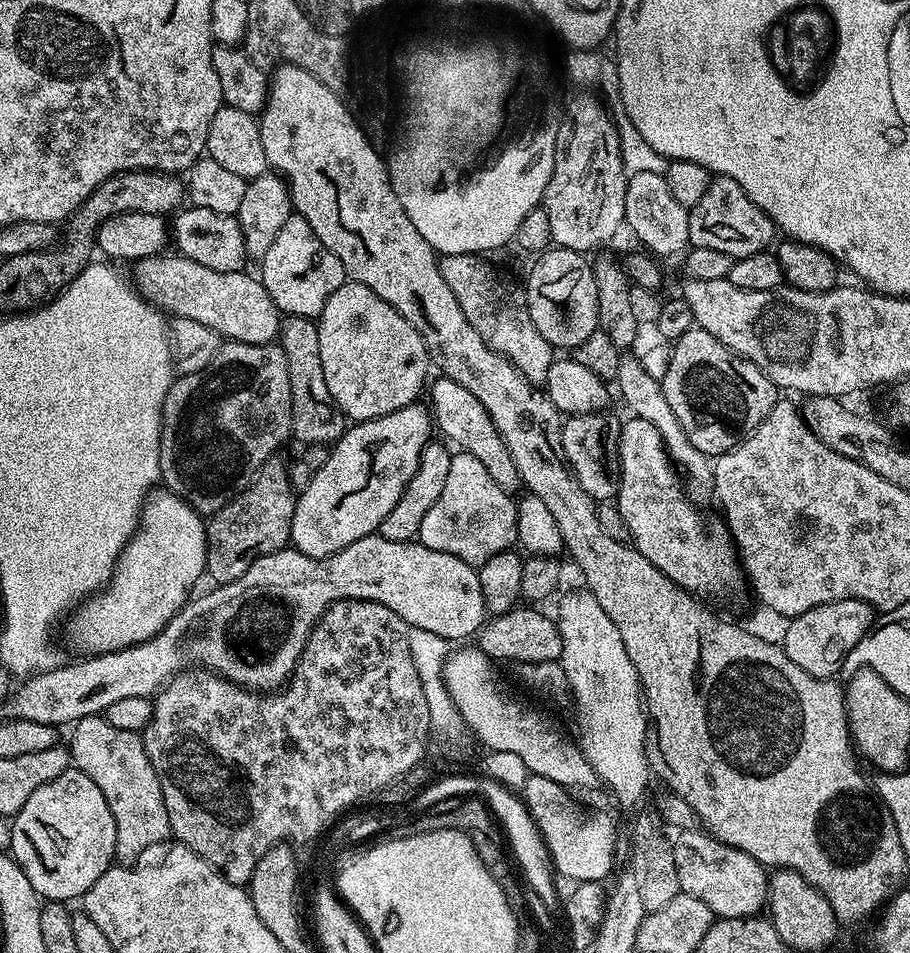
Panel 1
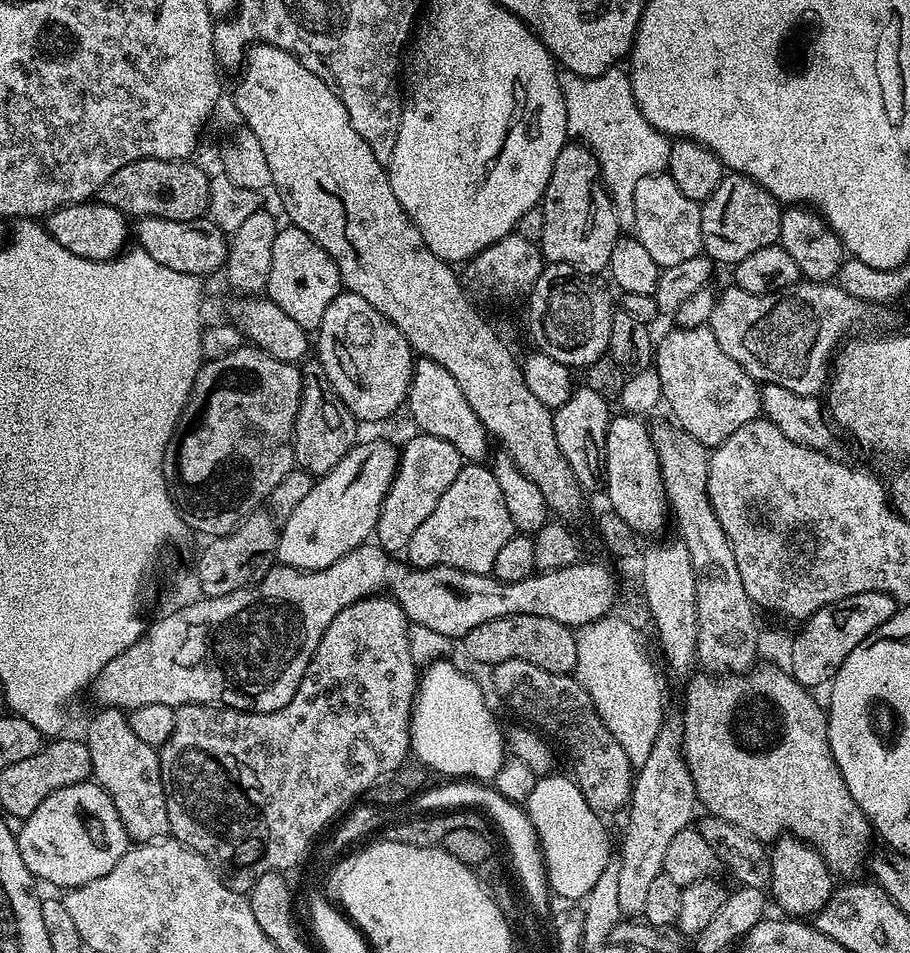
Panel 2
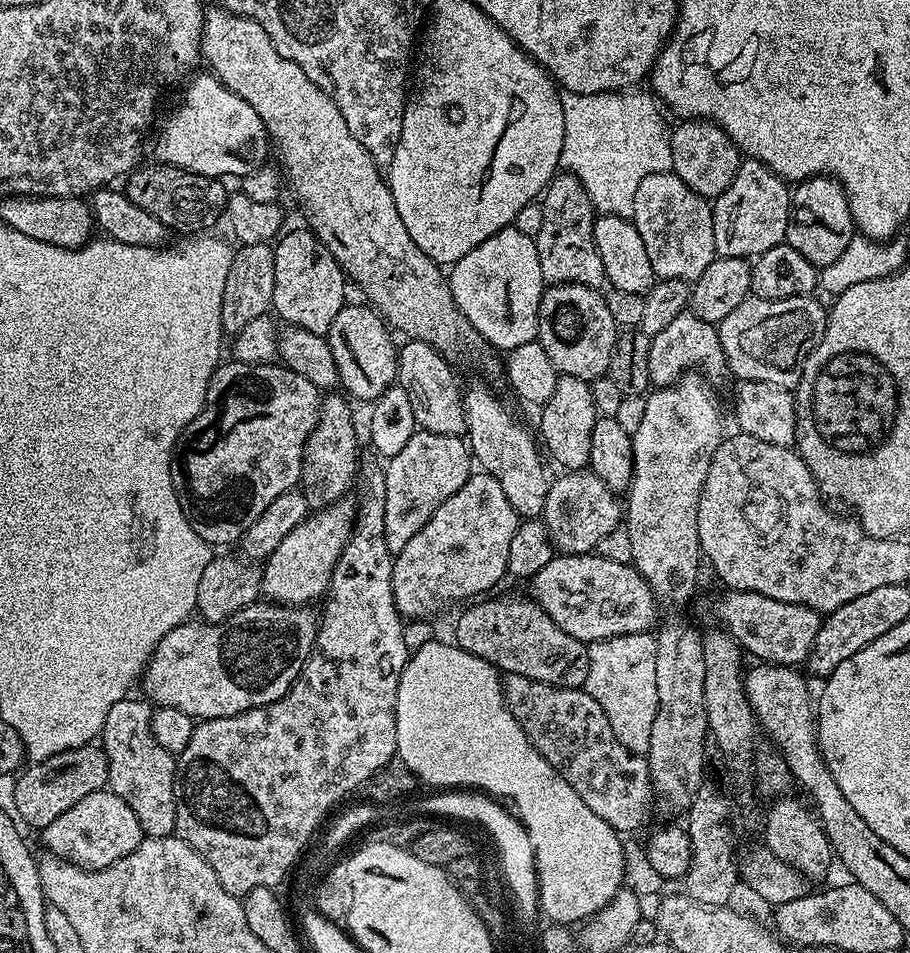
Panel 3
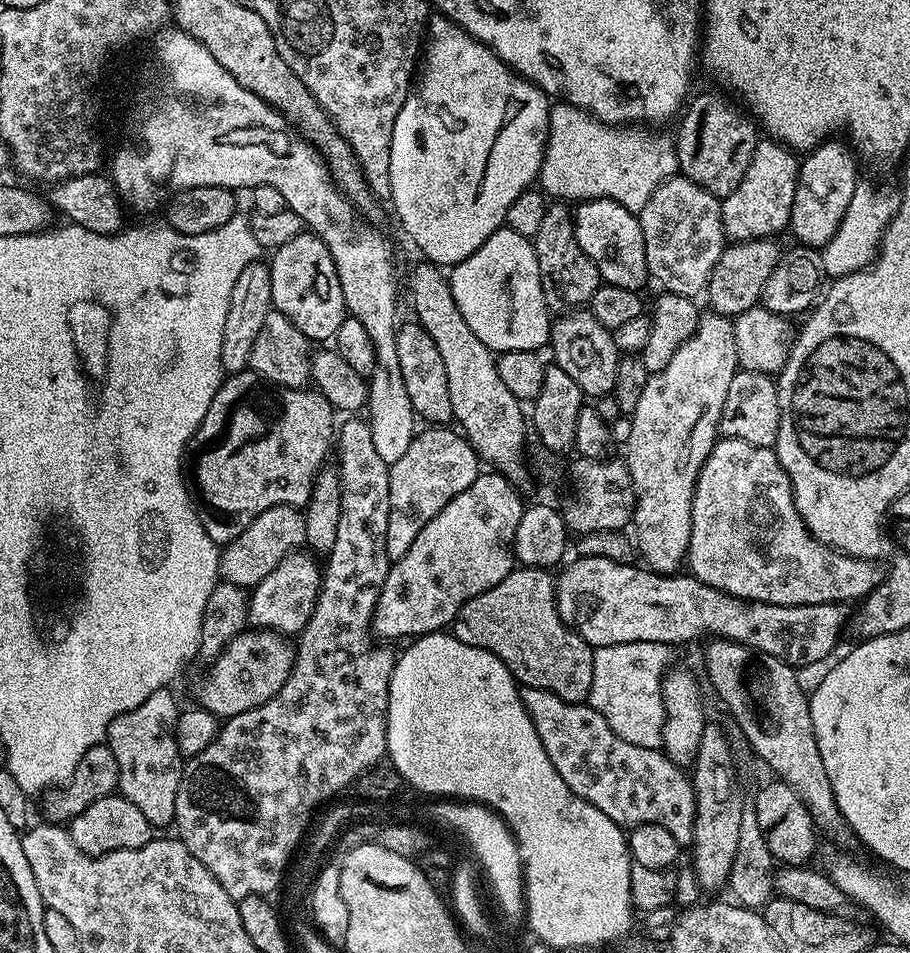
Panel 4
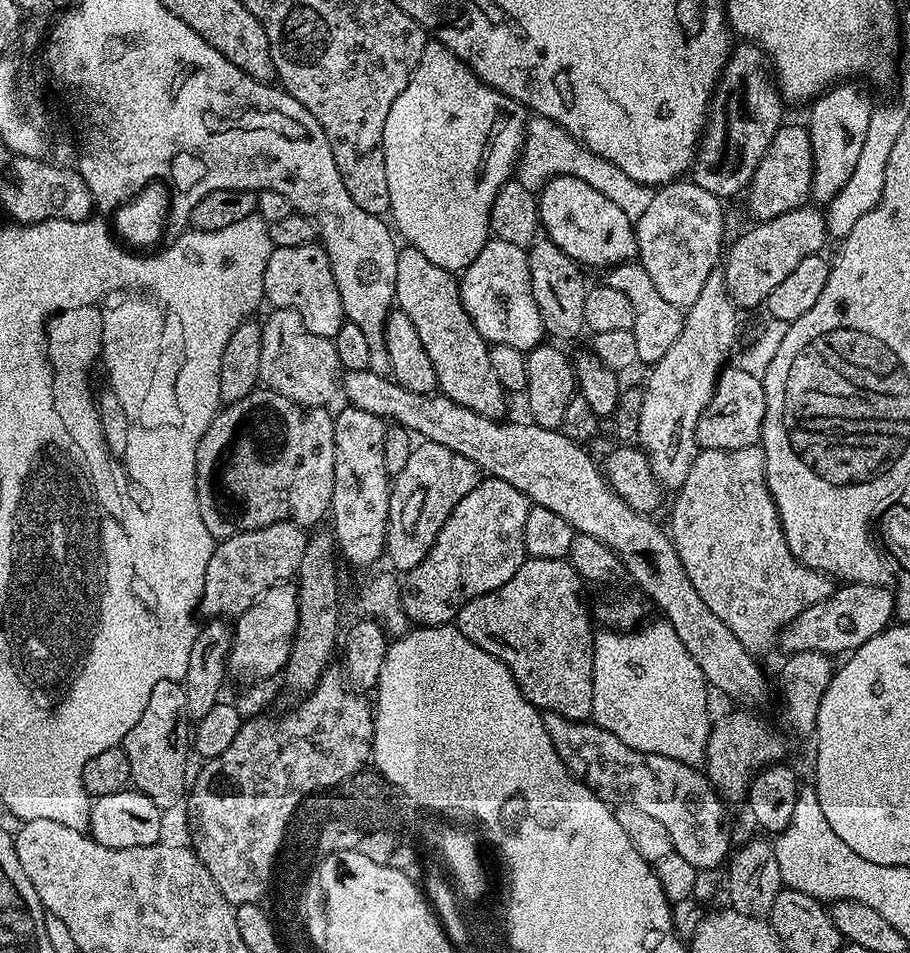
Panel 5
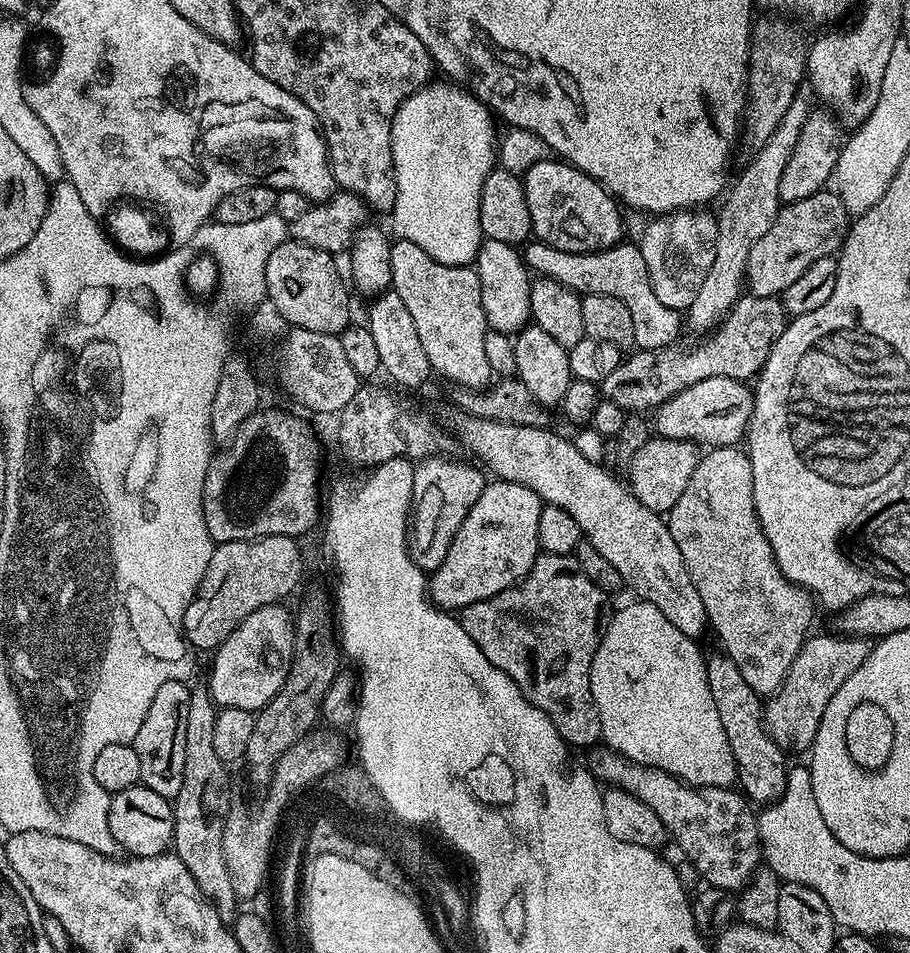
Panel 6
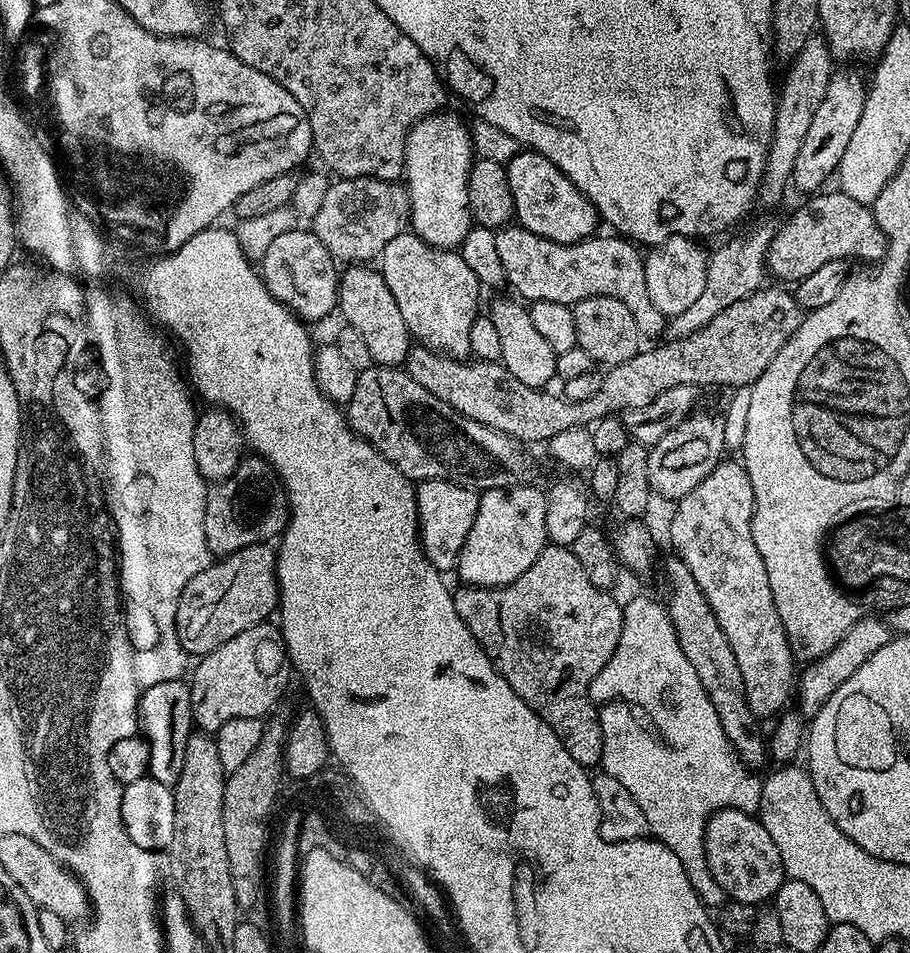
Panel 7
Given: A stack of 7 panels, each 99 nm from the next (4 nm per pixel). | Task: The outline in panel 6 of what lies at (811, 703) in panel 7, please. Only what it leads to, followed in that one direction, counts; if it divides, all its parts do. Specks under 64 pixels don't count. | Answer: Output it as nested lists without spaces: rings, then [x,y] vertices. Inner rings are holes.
[[[812,634],[805,639],[782,686],[773,696],[767,697],[763,705],[764,727],[768,729],[770,738],[789,753],[807,753],[811,749],[822,714],[826,714],[826,706],[830,706],[830,698],[838,694],[842,682],[846,682],[846,678],[850,678],[850,674],[854,674],[854,670],[858,670],[858,666],[862,666],[872,653],[872,644],[865,637],[831,635]]]

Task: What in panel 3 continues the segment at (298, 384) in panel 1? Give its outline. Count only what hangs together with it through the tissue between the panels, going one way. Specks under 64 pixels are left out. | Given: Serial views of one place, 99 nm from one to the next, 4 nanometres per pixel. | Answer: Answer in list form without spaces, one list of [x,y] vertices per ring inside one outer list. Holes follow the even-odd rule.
[[[336,394],[325,395],[320,401],[318,422],[314,426],[314,430],[304,447],[304,457],[302,458],[302,466],[300,467],[298,488],[304,494],[309,509],[312,510],[329,508],[332,504],[337,504],[338,501],[345,499],[349,495],[348,491],[351,488],[353,491],[354,481],[358,476],[358,461],[362,456],[360,444],[356,441],[356,420],[352,417],[351,408],[353,405],[343,395],[340,395],[341,397],[332,395]]]

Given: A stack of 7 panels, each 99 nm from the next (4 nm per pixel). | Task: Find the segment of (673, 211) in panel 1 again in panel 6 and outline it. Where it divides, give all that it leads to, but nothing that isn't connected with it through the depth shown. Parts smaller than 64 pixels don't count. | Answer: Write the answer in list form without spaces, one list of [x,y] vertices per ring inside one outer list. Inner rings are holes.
[[[681,210],[664,213],[651,219],[643,238],[638,242],[650,274],[654,294],[664,306],[676,311],[685,311],[694,300],[698,287],[714,262],[717,245],[717,224],[715,217],[704,210]]]

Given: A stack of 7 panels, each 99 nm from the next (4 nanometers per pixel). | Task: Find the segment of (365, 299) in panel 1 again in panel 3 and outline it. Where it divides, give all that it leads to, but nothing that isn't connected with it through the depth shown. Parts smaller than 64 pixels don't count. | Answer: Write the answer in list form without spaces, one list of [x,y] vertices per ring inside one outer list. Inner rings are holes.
[[[348,302],[345,303],[342,310],[338,310],[338,315],[334,317],[334,322],[328,331],[327,340],[334,356],[334,362],[337,363],[339,383],[342,388],[345,388],[343,391],[353,401],[373,402],[386,389],[397,383],[396,354],[398,344],[397,341],[392,341],[393,333],[384,317],[367,303],[359,303]]]

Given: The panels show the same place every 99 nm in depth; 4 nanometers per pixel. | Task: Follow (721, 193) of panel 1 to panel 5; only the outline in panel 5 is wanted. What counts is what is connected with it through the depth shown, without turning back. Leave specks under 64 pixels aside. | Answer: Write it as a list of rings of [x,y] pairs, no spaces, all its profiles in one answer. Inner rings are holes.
[[[781,123],[770,146],[766,146],[766,154],[762,154],[762,162],[758,162],[758,170],[754,170],[752,183],[746,189],[748,212],[757,221],[803,208],[812,195],[812,146],[808,129],[803,123],[788,123]]]

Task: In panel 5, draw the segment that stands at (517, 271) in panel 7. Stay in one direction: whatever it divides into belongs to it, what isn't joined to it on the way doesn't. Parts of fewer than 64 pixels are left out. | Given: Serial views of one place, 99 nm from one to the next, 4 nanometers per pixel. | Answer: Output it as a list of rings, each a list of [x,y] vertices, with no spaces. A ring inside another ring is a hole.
[[[639,262],[617,264],[607,269],[606,282],[614,290],[619,290],[630,298],[630,306],[634,306],[634,322],[631,329],[634,334],[634,343],[638,345],[638,361],[641,365],[651,366],[657,364],[670,350],[674,338],[682,334],[684,325],[684,312],[677,305],[671,305],[662,298],[649,274]]]

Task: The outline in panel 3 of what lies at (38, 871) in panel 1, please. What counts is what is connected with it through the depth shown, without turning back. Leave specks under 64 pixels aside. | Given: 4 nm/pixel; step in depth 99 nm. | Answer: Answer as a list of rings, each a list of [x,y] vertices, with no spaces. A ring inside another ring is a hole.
[[[110,790],[86,794],[82,802],[74,802],[66,814],[58,814],[50,826],[42,829],[44,844],[51,855],[76,864],[80,868],[105,868],[130,854],[145,839],[134,810]]]

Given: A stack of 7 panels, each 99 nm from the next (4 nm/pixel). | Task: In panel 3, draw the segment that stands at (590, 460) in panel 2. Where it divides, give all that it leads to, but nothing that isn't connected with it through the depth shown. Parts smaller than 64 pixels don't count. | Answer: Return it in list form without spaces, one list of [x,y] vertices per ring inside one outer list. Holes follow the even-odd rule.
[[[557,375],[554,394],[550,394],[550,398],[539,409],[539,412],[540,432],[538,431],[538,436],[542,441],[543,451],[549,457],[552,455],[561,464],[561,469],[587,469],[590,458],[590,438],[598,415],[592,397],[591,383],[582,378]]]

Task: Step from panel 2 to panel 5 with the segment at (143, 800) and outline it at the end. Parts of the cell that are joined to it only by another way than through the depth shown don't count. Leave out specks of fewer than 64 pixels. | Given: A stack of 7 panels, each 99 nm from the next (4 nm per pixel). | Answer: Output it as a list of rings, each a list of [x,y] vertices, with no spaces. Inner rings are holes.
[[[163,680],[150,690],[150,702],[146,702],[146,710],[142,710],[142,718],[124,736],[123,750],[130,762],[131,783],[135,791],[146,794],[154,806],[168,810],[186,796],[186,785],[190,780],[188,772],[188,752],[190,756],[190,717],[186,706],[186,690],[179,680]]]

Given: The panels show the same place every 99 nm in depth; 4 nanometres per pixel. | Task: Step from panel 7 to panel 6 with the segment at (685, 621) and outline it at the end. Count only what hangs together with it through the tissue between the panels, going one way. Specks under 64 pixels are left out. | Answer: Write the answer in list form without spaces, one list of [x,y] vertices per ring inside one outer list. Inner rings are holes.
[[[727,654],[719,655],[707,657],[706,678],[710,682],[710,695],[714,697],[714,706],[718,706],[718,715],[722,717],[722,726],[734,754],[739,791],[753,805],[773,804],[786,788],[790,764],[784,761],[785,749],[776,744],[774,738],[770,738],[768,729],[764,727],[760,695],[750,690],[746,678],[742,678],[742,670],[738,670],[736,663]]]

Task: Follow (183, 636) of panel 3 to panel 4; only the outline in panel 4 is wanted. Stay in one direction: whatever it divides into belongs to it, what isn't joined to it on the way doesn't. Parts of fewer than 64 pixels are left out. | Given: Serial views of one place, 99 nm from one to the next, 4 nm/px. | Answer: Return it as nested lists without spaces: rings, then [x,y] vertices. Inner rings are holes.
[[[245,630],[239,632],[211,661],[208,673],[200,684],[199,707],[218,718],[237,716],[246,710],[262,706],[286,682],[296,661],[296,650],[289,637],[269,630]]]

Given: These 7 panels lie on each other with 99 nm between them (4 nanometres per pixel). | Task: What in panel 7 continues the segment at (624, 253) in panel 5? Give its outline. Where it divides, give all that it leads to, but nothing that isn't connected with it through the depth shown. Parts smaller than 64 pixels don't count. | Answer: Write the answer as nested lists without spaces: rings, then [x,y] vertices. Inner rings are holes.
[[[521,150],[506,167],[519,227],[559,244],[577,244],[579,240],[597,235],[596,207],[581,194],[574,182],[570,182],[570,178],[566,178],[566,174],[562,174],[562,170],[558,170],[558,166],[554,166],[554,162],[550,162],[550,158]]]

